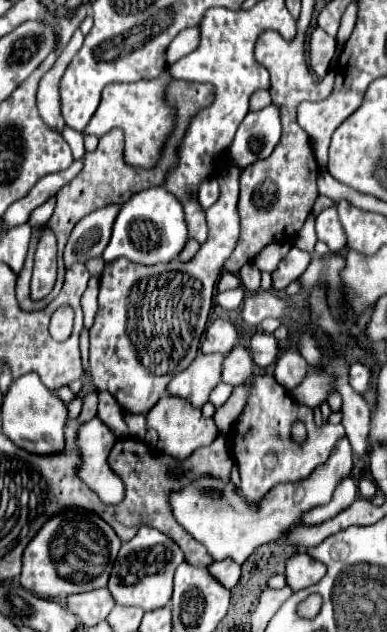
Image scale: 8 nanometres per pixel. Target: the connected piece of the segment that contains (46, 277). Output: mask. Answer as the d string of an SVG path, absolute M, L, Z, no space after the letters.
M44 229L35 249L31 277L31 299L39 301L51 293L57 277L57 239L51 229Z

